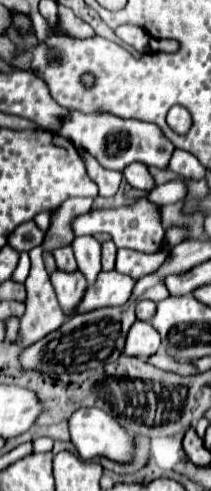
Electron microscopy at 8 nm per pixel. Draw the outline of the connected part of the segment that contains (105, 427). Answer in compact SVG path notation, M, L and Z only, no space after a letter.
M80 407L68 419L70 439L82 459L104 455L114 461L128 461L132 453L132 437L106 411L96 407Z

